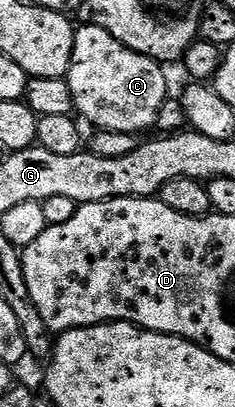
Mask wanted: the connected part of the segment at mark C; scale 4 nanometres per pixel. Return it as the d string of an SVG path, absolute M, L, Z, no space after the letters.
M83 23L75 30L65 87L71 92L74 112L95 125L96 130L139 135L142 129L154 127L163 109L163 100L167 97L167 77L163 69L152 57L141 55L113 39L109 31Z

